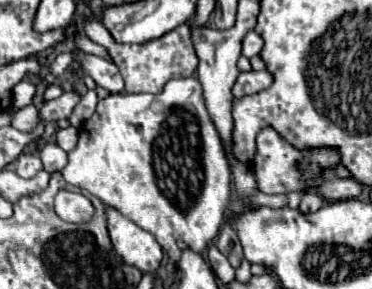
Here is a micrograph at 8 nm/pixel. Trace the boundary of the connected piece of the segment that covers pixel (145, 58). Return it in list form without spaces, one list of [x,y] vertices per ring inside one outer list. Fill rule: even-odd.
[[[88,17],[82,25],[84,25],[86,35],[94,43],[104,45],[108,49],[110,57],[114,59],[116,67],[120,69],[120,75],[124,77],[126,93],[160,93],[168,81],[190,77],[190,75],[194,75],[194,71],[198,67],[198,57],[196,57],[196,51],[192,49],[192,41],[190,41],[190,27],[186,23],[164,33],[164,37],[152,39],[148,43],[132,43],[132,45],[116,43],[112,39],[112,35],[108,33],[108,29],[96,17]]]

